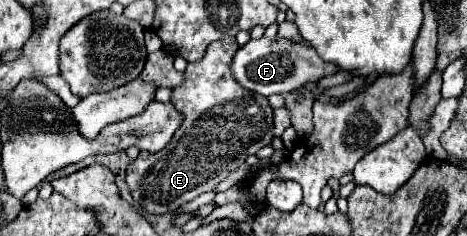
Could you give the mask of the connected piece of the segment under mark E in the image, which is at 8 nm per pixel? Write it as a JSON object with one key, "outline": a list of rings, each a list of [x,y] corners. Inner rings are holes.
{"outline":[[[218,39],[212,43],[206,51],[206,55],[196,61],[188,63],[184,71],[184,83],[180,87],[172,89],[172,105],[184,113],[182,127],[174,133],[172,141],[158,153],[146,153],[142,151],[126,169],[126,183],[130,187],[130,193],[138,207],[142,207],[146,213],[172,213],[182,203],[192,201],[194,197],[212,191],[220,181],[228,177],[230,171],[238,169],[248,155],[256,155],[260,147],[272,143],[272,107],[268,105],[268,99],[262,95],[256,95],[252,91],[246,91],[236,83],[236,79],[230,73],[230,61],[234,53],[238,51],[238,45],[232,39]]]}

